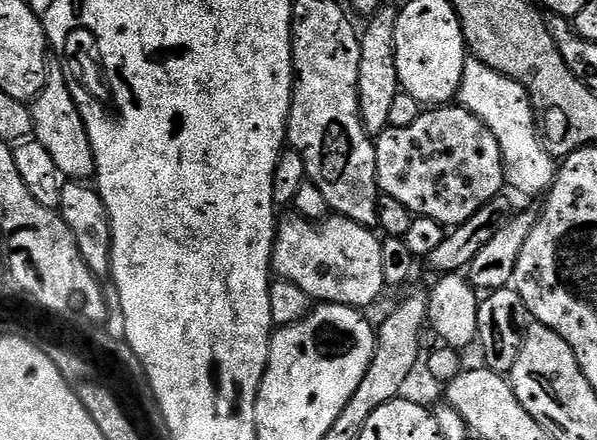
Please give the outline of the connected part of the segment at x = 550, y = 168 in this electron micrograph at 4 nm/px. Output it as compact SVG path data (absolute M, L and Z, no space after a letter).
M469 59L463 68L457 101L462 108L468 109L473 115L477 115L477 119L481 119L485 123L485 127L489 127L489 131L493 131L503 156L504 182L510 188L512 185L517 192L524 193L527 197L535 197L538 193L540 195L546 194L550 190L552 183L555 182L557 161L556 158L547 154L547 149L542 143L541 134L535 120L535 113L531 110L531 100L525 91L525 87L521 83L517 83L497 71L493 71L493 67L485 67L485 63Z

